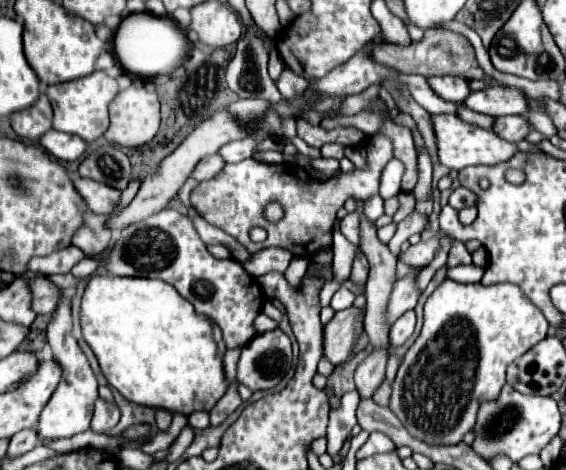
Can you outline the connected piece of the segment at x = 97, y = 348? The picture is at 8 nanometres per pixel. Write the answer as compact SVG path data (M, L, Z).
M107 274L93 276L81 300L81 332L95 352L109 384L131 402L189 416L197 410L209 412L227 392L229 382L223 370L227 348L220 328L215 323L211 324L207 316L197 314L193 306L163 280L109 278Z

